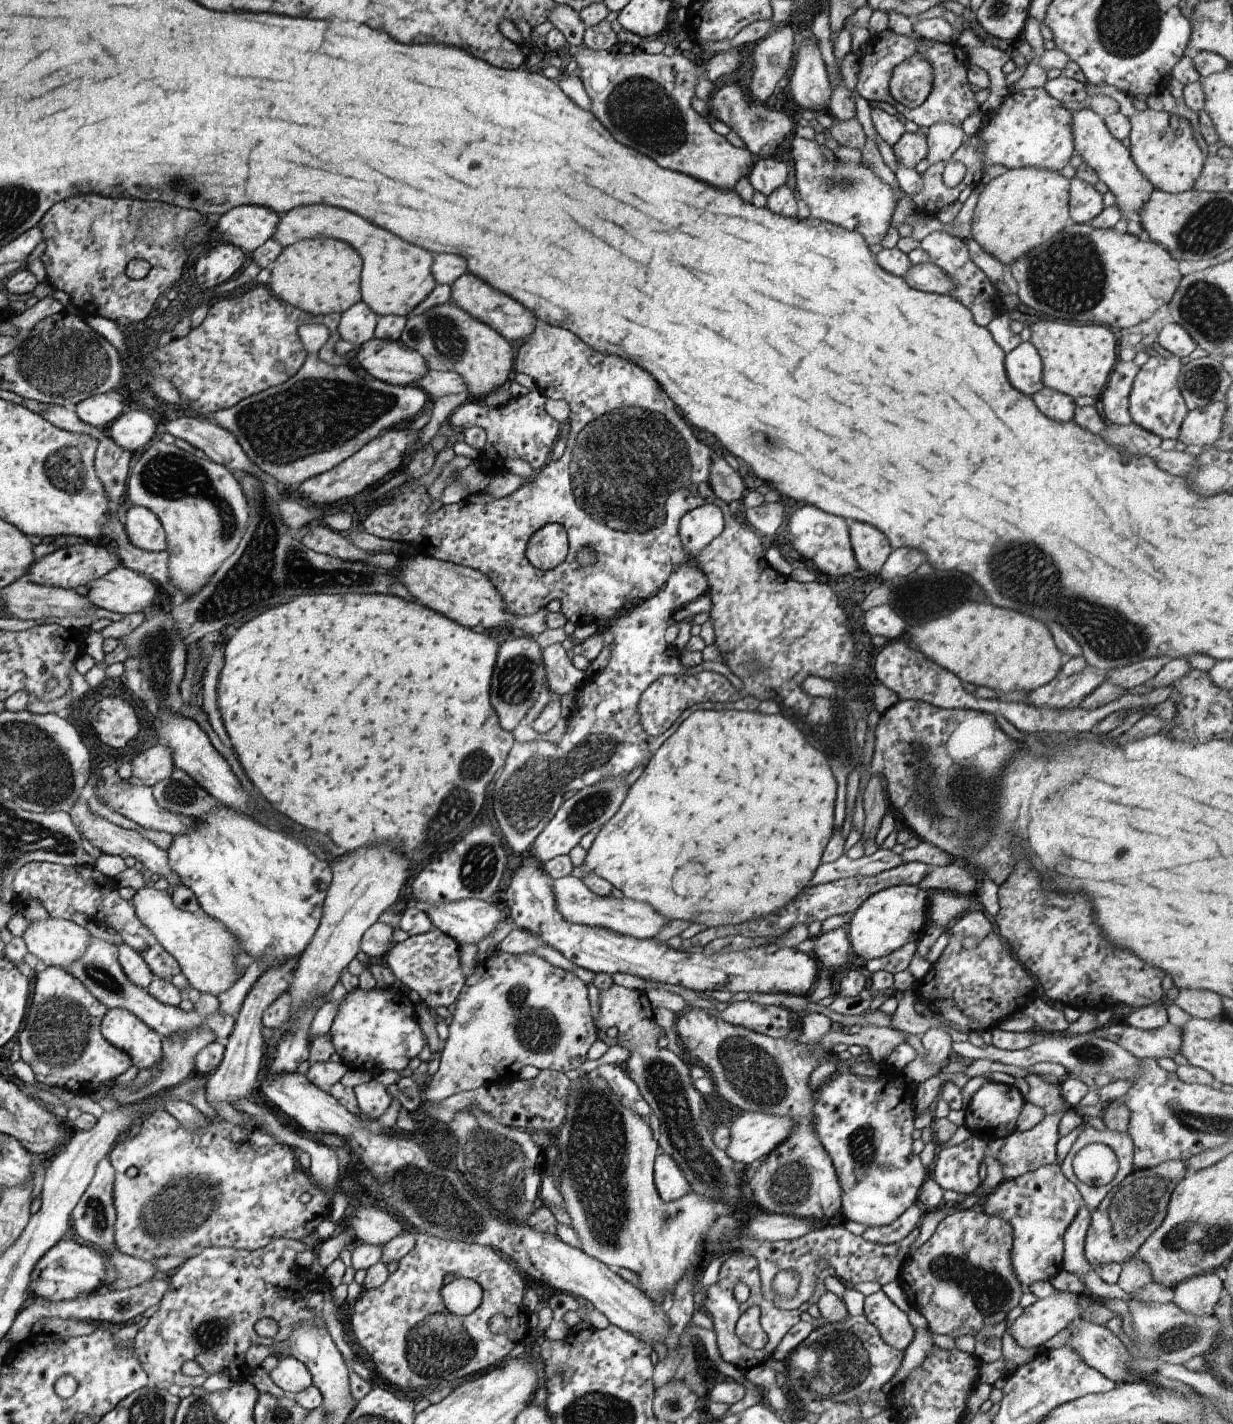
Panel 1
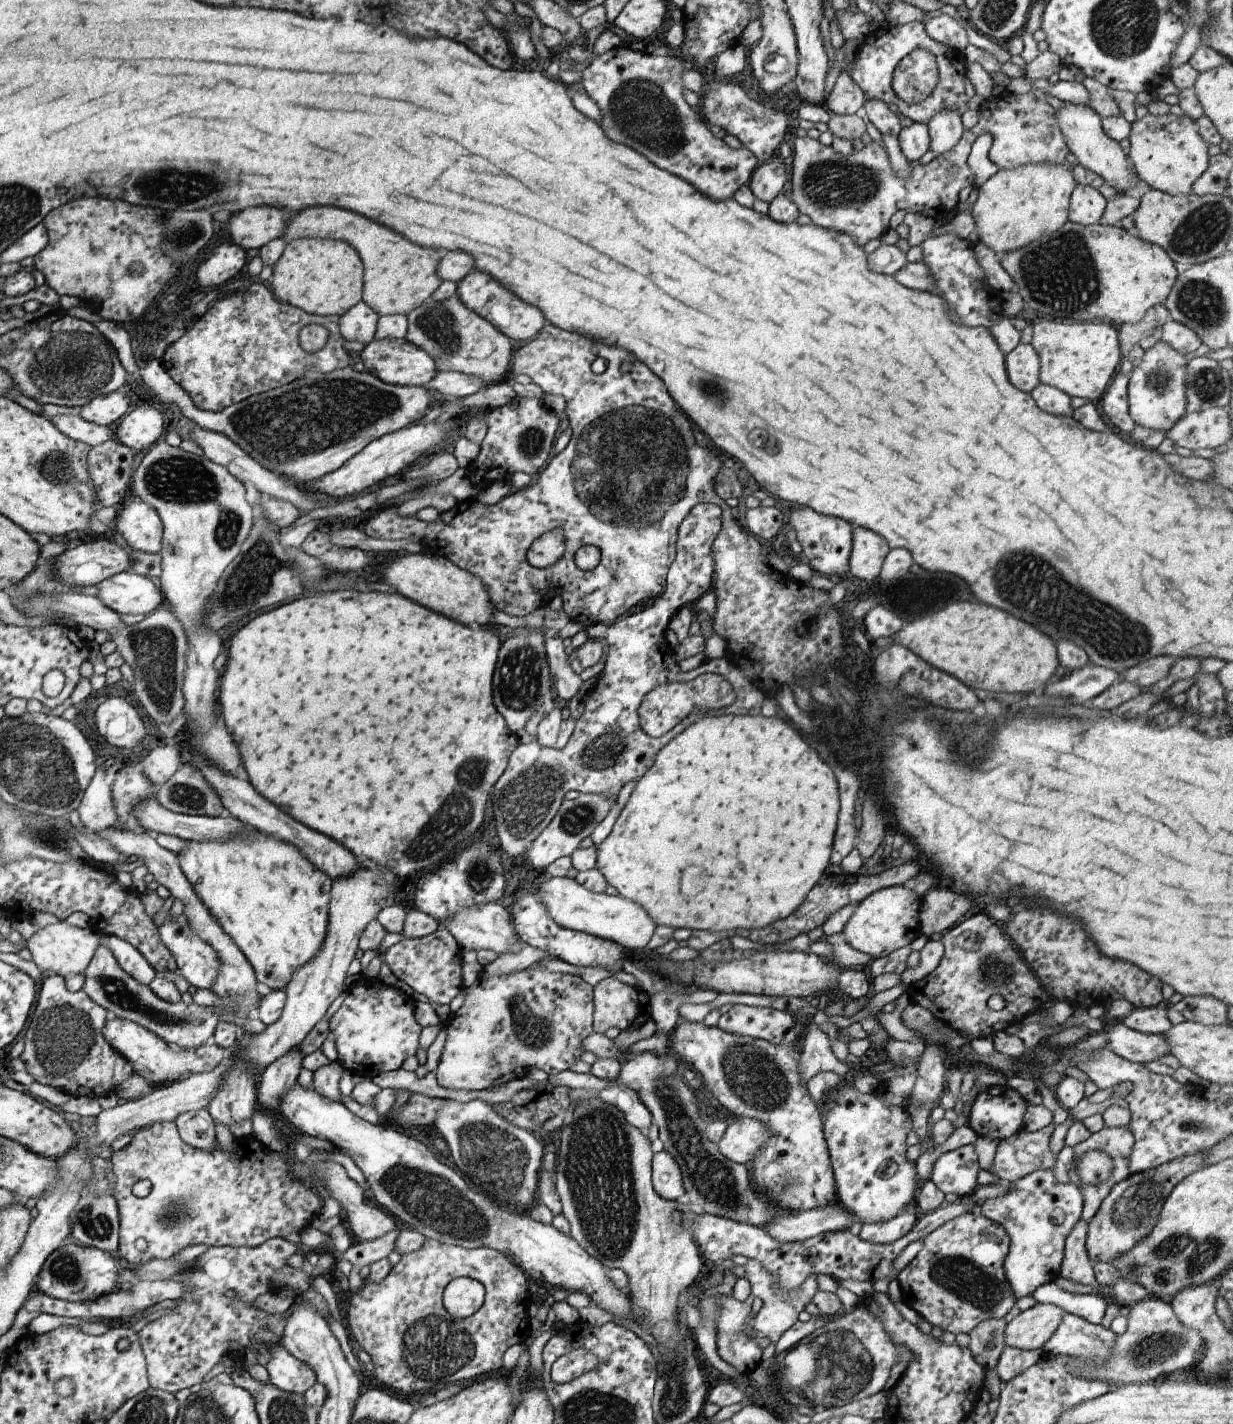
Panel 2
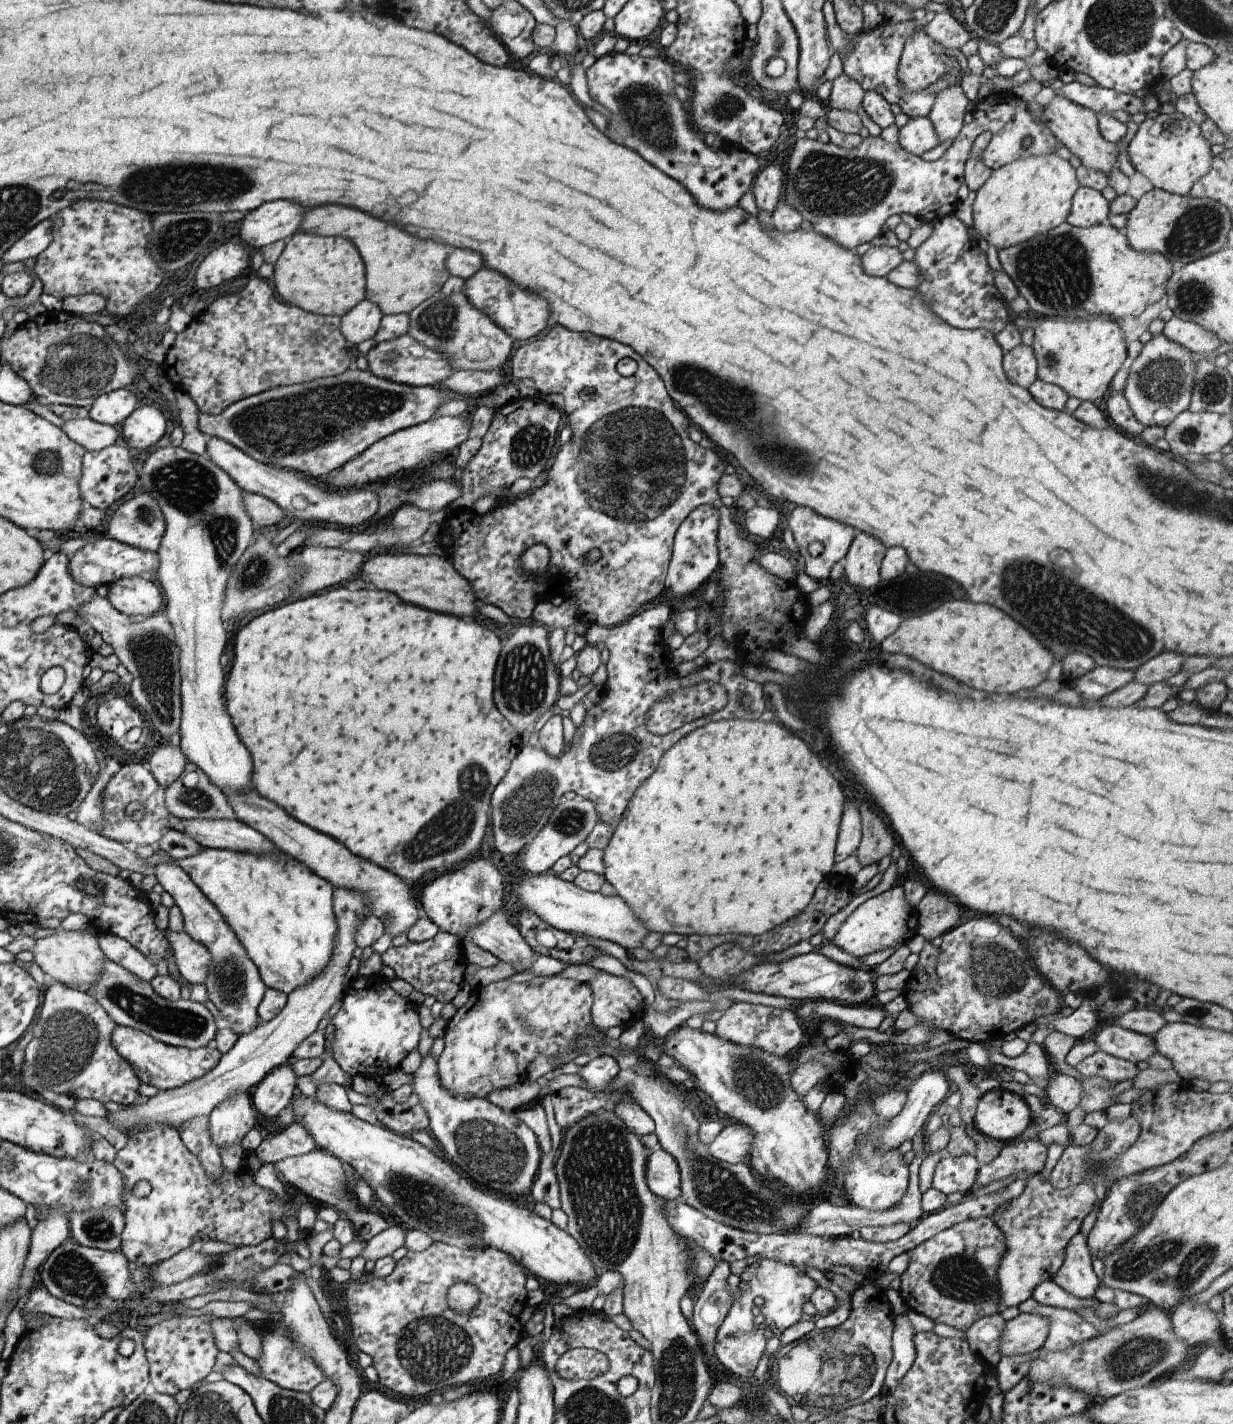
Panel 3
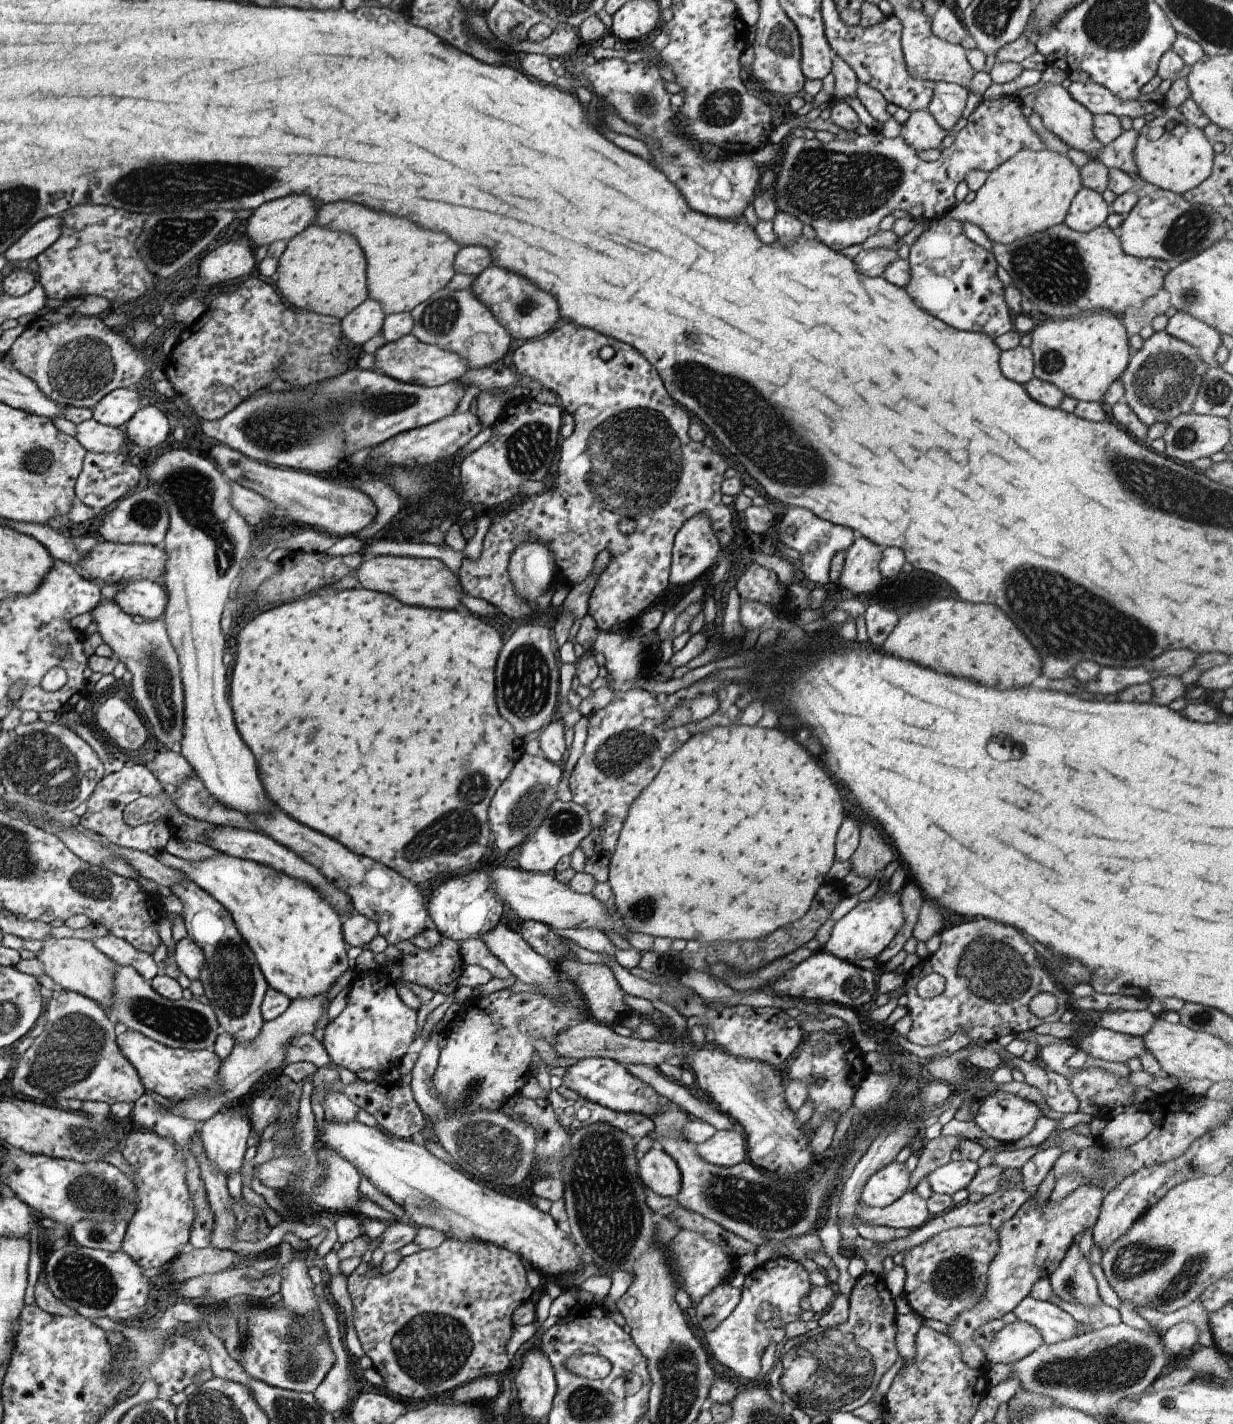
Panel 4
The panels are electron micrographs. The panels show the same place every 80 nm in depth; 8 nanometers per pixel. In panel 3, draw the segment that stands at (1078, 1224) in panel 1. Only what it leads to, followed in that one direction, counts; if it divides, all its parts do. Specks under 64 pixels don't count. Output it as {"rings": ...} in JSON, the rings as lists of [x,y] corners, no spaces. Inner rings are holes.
{"rings":[[[1078,1232],[1068,1248],[1062,1267],[1054,1274],[1052,1282],[1058,1284],[1062,1290],[1070,1292],[1074,1298],[1094,1298],[1094,1294],[1100,1284],[1096,1272],[1093,1270],[1092,1256],[1087,1246],[1087,1238]]]}

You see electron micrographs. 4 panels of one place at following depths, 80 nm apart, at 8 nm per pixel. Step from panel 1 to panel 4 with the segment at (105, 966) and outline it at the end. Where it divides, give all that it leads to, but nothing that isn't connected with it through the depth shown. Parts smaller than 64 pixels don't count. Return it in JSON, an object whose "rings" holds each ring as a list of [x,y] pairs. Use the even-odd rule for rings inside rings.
{"rings":[[[118,966],[112,986],[112,1019],[168,1048],[190,1051],[213,1049],[218,1039],[219,1023],[214,1010],[197,999],[170,1001],[157,994],[132,966]]]}

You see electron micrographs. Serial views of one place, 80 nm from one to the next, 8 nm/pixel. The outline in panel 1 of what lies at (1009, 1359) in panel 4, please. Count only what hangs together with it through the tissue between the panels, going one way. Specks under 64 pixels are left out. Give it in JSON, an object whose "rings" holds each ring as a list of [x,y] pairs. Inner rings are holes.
{"rings":[[[1058,1291],[1048,1298],[1038,1299],[1010,1324],[1010,1334],[1019,1347],[1036,1352],[1043,1344],[1079,1317],[1079,1295]]]}

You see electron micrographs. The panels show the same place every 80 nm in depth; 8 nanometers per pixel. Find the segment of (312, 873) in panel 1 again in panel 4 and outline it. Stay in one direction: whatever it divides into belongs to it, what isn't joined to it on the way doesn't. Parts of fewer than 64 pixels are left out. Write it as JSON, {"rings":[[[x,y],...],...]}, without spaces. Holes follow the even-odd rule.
{"rings":[[[165,849],[154,856],[166,866],[186,872],[199,888],[231,912],[244,941],[255,953],[267,984],[290,1001],[328,993],[334,980],[348,968],[343,919],[310,884],[270,866],[224,853],[198,862],[180,859]]]}

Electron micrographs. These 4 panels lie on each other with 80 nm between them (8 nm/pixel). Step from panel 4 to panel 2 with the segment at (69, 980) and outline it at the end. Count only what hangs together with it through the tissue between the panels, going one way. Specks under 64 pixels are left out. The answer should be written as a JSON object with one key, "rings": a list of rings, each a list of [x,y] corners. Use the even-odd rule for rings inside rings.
{"rings":[[[65,921],[50,924],[46,928],[36,930],[30,938],[28,938],[27,948],[32,953],[32,959],[38,966],[38,969],[45,974],[56,974],[65,979],[84,974],[84,970],[88,968],[88,964],[94,958],[94,952],[98,950],[100,945],[100,935],[96,932],[94,926],[87,928],[78,928],[72,926]]]}

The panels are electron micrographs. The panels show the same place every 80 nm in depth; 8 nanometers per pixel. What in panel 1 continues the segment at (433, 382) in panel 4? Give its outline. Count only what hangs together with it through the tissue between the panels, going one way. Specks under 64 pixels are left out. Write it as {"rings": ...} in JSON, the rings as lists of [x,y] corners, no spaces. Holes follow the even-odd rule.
{"rings":[[[372,339],[361,344],[356,358],[368,376],[391,385],[415,384],[430,371],[423,356],[402,340]]]}

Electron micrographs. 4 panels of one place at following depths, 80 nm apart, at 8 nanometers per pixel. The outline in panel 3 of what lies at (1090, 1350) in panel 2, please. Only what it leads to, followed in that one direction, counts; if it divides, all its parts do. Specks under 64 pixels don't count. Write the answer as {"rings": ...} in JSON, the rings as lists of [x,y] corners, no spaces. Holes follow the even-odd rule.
{"rings":[[[1032,1297],[1020,1304],[1018,1310],[1020,1314],[1040,1314],[1048,1318],[1050,1330],[1048,1330],[1048,1339],[1044,1346],[1048,1350],[1068,1350],[1074,1344],[1082,1344],[1103,1333],[1102,1329],[1096,1330],[1075,1311],[1045,1306],[1033,1300]]]}

